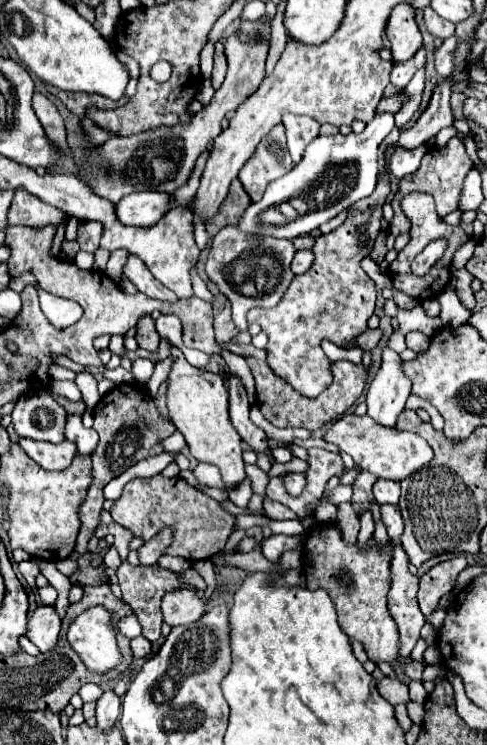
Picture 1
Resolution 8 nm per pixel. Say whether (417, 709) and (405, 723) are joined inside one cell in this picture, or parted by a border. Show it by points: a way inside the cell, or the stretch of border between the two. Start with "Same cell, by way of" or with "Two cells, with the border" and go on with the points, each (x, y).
Two cells, with the border (406, 704), (407, 714), (409, 715), (409, 718), (413, 721), (413, 724)

